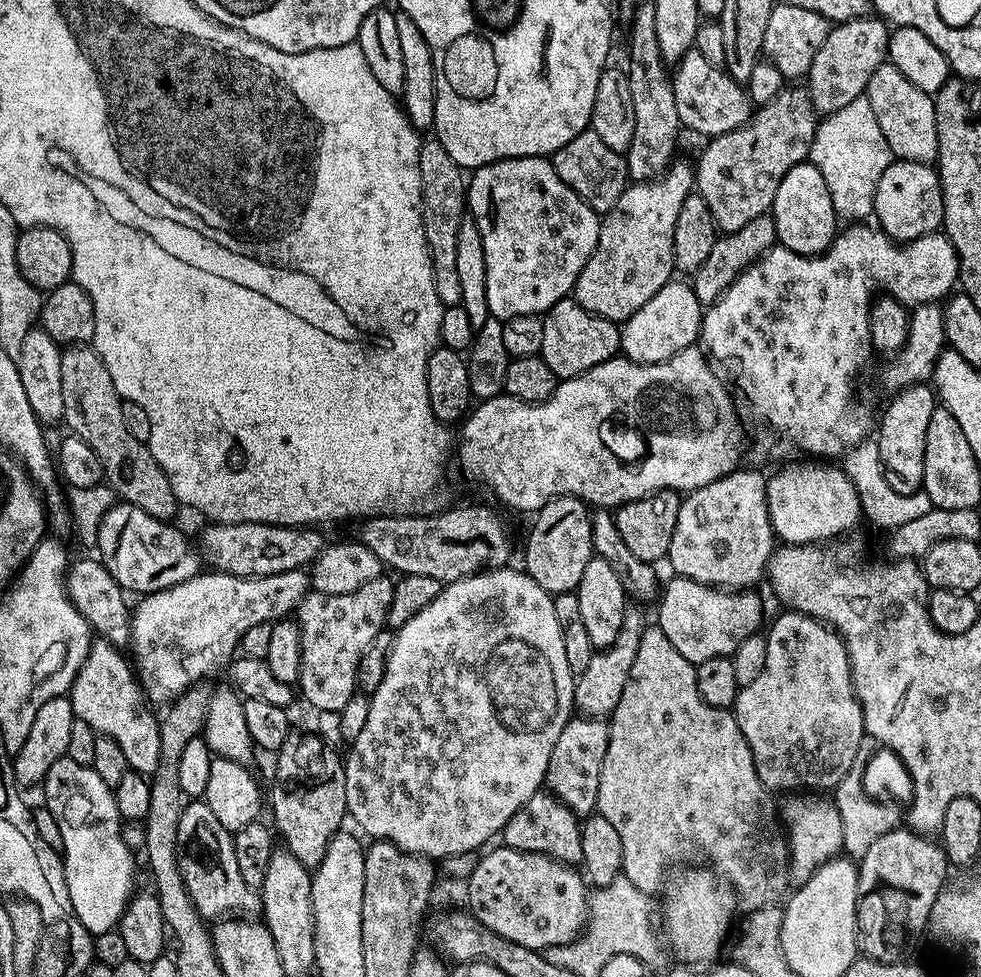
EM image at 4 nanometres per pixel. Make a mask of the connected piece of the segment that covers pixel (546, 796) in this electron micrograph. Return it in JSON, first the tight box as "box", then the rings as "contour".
{"box":[502,790,583,866],"contour":[[[547,790],[535,792],[523,806],[506,822],[502,833],[502,844],[506,848],[517,848],[523,852],[537,852],[573,866],[583,865],[581,821],[558,797]]]}

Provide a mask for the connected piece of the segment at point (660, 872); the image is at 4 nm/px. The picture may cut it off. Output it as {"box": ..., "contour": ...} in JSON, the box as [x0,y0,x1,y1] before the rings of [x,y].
{"box":[596,626,789,913],"contour":[[[659,626],[645,627],[642,640],[638,642],[638,652],[634,654],[634,664],[630,666],[630,678],[626,678],[626,690],[622,690],[622,698],[618,698],[618,706],[612,711],[607,725],[608,745],[606,746],[606,758],[602,758],[602,778],[598,778],[596,812],[602,818],[607,818],[614,826],[615,832],[618,833],[618,838],[622,838],[622,875],[630,882],[634,882],[634,886],[638,886],[638,890],[649,894],[659,893],[669,875],[668,868],[696,866],[704,861],[736,893],[739,907],[745,913],[775,905],[776,899],[784,891],[783,896],[789,891],[788,842],[782,831],[778,804],[773,793],[762,782],[762,778],[758,778],[758,774],[754,770],[754,758],[750,754],[750,746],[738,726],[736,717],[727,708],[711,708],[706,706],[706,702],[702,702],[702,694],[698,694],[698,686],[696,685],[696,665],[691,664],[686,658],[682,658],[682,654],[678,654],[678,650],[674,650],[670,638],[666,638],[666,634]]]}

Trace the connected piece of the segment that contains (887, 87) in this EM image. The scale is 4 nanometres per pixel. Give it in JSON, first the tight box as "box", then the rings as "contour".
{"box":[866,62,936,164],"contour":[[[885,62],[878,66],[878,70],[874,70],[866,95],[874,110],[874,118],[878,118],[878,126],[882,126],[882,134],[895,159],[919,164],[932,164],[936,160],[936,101],[929,93],[918,90],[918,86],[914,86],[914,82],[910,82],[910,78],[906,78],[906,74],[898,70],[898,66]]]}

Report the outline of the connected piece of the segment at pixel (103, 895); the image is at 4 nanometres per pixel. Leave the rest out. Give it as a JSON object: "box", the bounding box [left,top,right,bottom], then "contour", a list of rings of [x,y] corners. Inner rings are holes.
{"box":[42,756,137,937],"contour":[[[63,756],[50,766],[42,791],[64,847],[62,888],[68,894],[67,907],[93,937],[113,931],[137,887],[136,860],[120,833],[122,821],[113,785],[102,782],[91,764],[79,764]]]}

